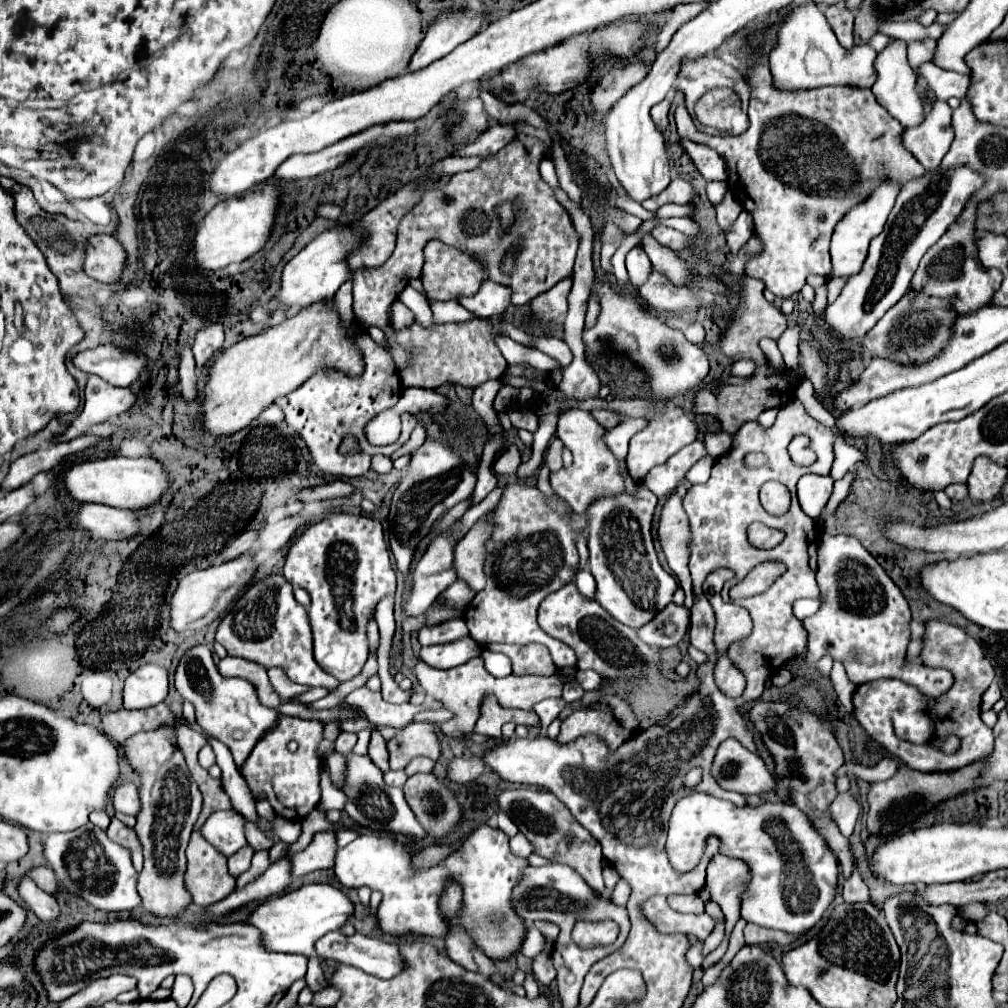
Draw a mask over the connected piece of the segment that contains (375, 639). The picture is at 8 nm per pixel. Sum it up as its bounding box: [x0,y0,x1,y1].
[368,617,379,652]

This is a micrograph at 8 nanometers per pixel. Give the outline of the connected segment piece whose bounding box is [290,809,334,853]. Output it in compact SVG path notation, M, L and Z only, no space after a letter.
M314 809L312 813L308 813L300 823L302 823L302 835L298 837L298 841L294 843L294 849L290 849L290 853L296 853L296 851L302 851L304 847L308 847L308 843L314 837L314 833L328 831L328 829L334 827L332 823L328 823L324 819L324 811L318 811L318 809Z

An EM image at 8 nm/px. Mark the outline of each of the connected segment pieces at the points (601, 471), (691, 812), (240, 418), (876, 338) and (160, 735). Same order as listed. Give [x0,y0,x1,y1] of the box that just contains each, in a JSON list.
[[550,409,624,515],[666,793,838,935],[198,301,362,439],[864,291,956,361],[126,729,202,917]]

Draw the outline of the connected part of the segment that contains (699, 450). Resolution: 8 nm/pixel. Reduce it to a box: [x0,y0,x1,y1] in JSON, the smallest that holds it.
[642,441,706,497]

